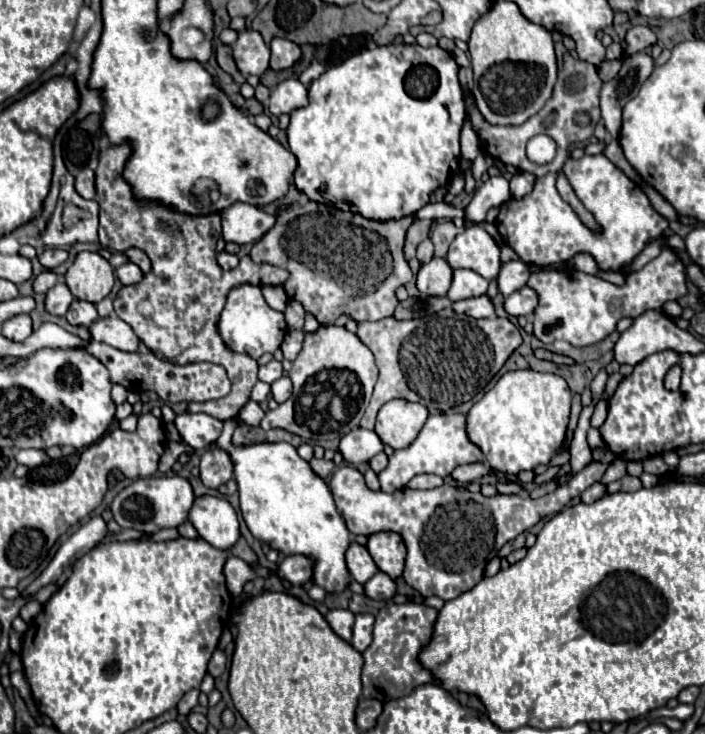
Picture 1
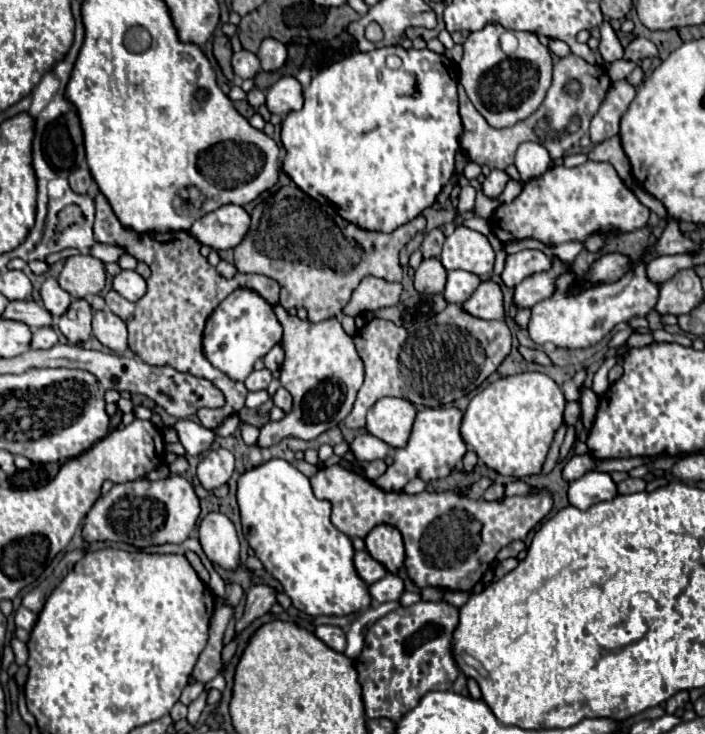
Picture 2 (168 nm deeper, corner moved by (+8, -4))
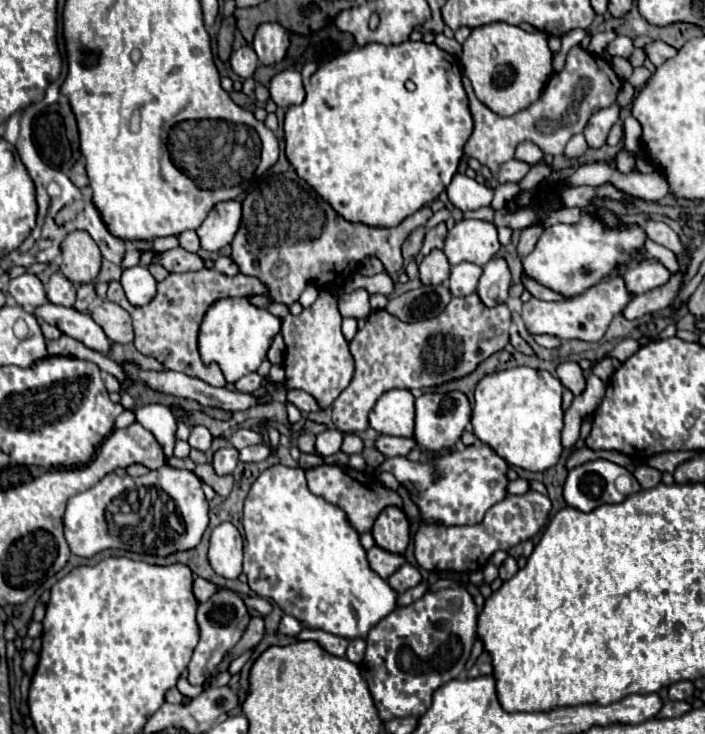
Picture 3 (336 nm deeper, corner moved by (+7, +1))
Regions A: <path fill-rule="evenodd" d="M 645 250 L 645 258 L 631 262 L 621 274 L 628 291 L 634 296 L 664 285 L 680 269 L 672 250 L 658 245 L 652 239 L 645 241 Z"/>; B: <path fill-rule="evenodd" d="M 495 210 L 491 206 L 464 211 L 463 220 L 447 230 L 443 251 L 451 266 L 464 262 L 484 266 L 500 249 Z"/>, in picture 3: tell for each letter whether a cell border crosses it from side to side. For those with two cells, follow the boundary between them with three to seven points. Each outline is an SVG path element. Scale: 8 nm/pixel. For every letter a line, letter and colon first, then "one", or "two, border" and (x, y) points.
A: two, border (645, 258), (657, 258), (671, 274)
B: two, border (463, 219), (472, 217), (494, 224)

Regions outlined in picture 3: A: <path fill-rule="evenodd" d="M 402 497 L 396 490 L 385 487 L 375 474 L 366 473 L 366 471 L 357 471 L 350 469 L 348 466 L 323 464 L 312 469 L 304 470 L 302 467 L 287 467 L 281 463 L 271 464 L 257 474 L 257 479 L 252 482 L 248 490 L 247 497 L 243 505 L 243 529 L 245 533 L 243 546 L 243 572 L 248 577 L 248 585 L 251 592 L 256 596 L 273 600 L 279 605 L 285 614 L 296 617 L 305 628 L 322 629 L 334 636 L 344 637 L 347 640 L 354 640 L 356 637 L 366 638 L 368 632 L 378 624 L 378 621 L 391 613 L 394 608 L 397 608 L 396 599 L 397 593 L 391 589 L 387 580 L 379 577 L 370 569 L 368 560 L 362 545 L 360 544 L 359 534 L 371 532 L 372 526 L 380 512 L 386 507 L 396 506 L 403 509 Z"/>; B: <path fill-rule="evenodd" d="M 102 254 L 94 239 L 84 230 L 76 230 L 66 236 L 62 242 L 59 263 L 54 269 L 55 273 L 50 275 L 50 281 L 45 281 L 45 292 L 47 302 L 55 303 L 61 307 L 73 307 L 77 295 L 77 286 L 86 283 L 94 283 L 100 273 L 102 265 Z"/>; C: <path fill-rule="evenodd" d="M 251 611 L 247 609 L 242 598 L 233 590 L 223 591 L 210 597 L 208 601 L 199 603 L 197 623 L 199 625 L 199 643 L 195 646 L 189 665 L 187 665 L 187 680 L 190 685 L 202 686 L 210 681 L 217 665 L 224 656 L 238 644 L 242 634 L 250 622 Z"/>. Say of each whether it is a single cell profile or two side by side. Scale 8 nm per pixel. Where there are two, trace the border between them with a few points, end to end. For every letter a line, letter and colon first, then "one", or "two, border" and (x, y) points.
A: two, border (305, 471), (307, 486), (316, 494), (335, 504), (343, 512), (347, 521), (359, 533)
B: two, border (56, 268), (67, 278), (77, 285)
C: one

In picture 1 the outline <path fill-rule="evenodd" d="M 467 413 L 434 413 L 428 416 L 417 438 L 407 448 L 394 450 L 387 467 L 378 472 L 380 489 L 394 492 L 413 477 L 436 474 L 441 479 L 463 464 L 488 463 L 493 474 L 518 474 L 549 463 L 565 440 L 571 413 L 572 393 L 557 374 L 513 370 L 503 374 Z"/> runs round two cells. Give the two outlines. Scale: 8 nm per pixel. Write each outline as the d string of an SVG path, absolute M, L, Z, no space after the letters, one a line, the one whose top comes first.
M513 370L503 374L466 415L469 441L481 449L493 474L518 474L549 463L565 440L571 413L572 393L557 374Z
M454 411L429 415L413 443L407 448L394 451L388 458L387 467L377 473L383 492L390 493L406 487L413 477L421 474L436 474L443 479L450 476L457 466L485 462L481 449L469 441L466 433L466 416Z

